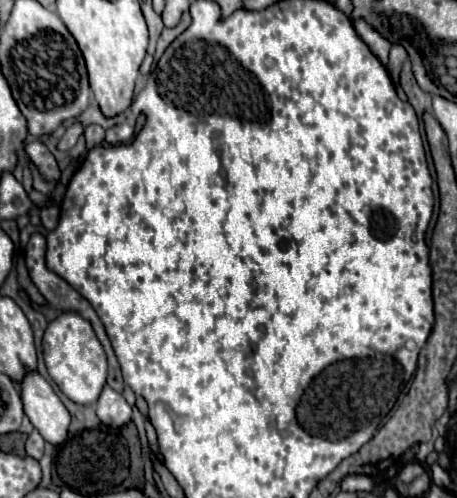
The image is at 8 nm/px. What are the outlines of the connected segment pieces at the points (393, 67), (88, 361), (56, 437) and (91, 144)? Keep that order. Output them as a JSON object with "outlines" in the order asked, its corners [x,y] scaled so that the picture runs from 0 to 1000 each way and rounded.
{"outlines":[[[[869,86],[856,94],[847,139],[867,169],[873,167],[875,143],[888,118],[891,106],[877,86]]],[[[147,627],[112,647],[94,675],[94,715],[107,755],[155,807],[177,815],[212,807],[234,763],[234,715],[190,643],[164,627]]],[[[68,743],[50,755],[46,803],[59,839],[103,888],[125,896],[147,880],[147,855],[155,847],[151,827],[81,743]]],[[[195,249],[186,257],[186,281],[190,281],[190,297],[208,297],[212,289],[221,289],[230,281],[230,261],[212,249]]]]}

